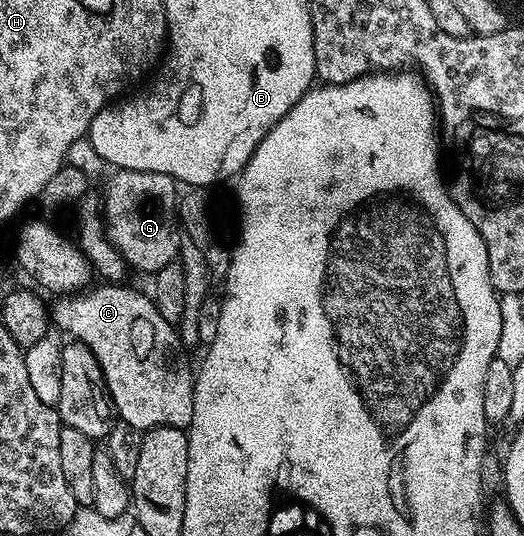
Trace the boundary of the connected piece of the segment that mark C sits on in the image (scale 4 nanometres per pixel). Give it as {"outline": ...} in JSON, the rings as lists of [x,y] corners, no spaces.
{"outline":[[[108,282],[100,287],[104,288],[93,287],[91,290],[85,290],[79,294],[61,295],[59,299],[57,299],[60,301],[58,301],[56,305],[54,303],[51,305],[51,323],[55,325],[55,327],[57,324],[57,326],[68,335],[68,338],[71,338],[75,343],[85,344],[85,346],[94,354],[94,358],[98,358],[98,366],[104,375],[104,381],[106,382],[108,393],[112,399],[115,415],[119,417],[123,423],[141,430],[147,430],[150,428],[187,429],[188,425],[192,423],[192,419],[194,418],[194,390],[196,389],[196,377],[194,375],[194,364],[191,364],[191,362],[188,361],[189,349],[183,342],[181,342],[177,325],[166,322],[166,318],[162,318],[162,314],[158,314],[156,302],[152,299],[151,295],[144,293],[143,296],[143,294],[136,288],[122,288],[124,286],[118,282]]]}

